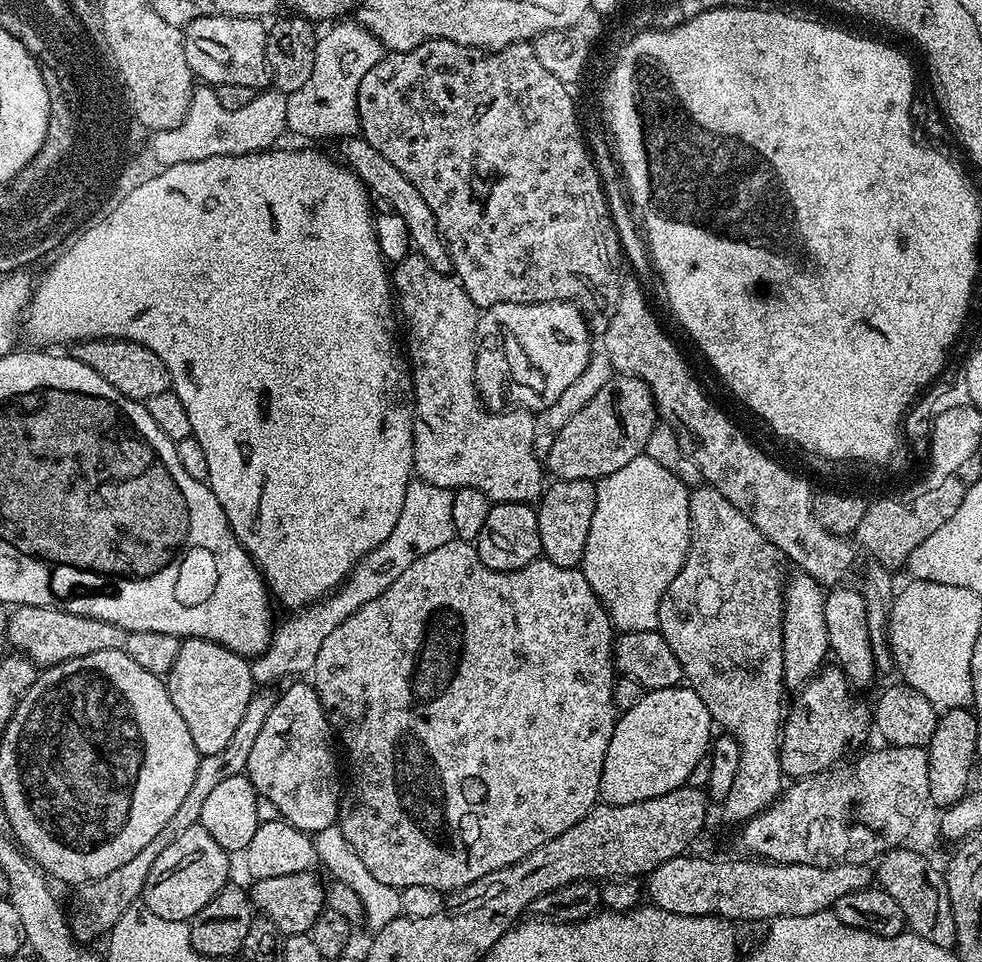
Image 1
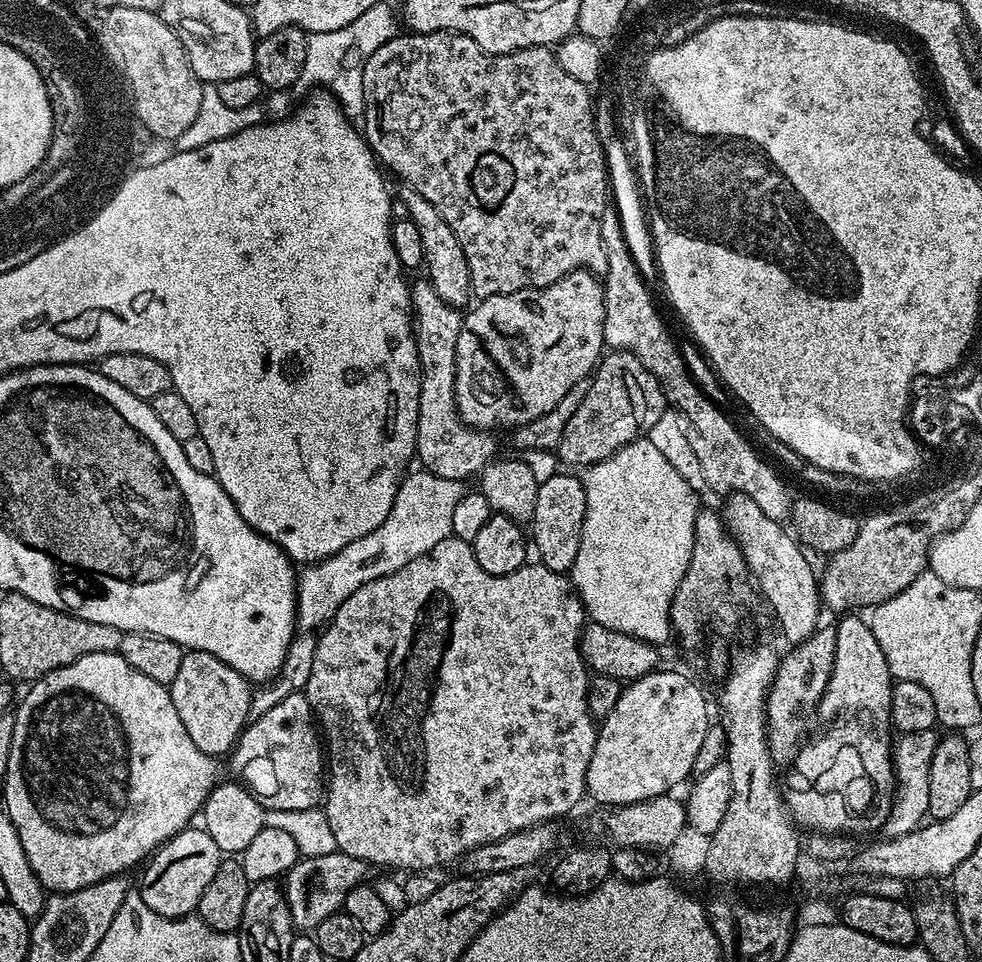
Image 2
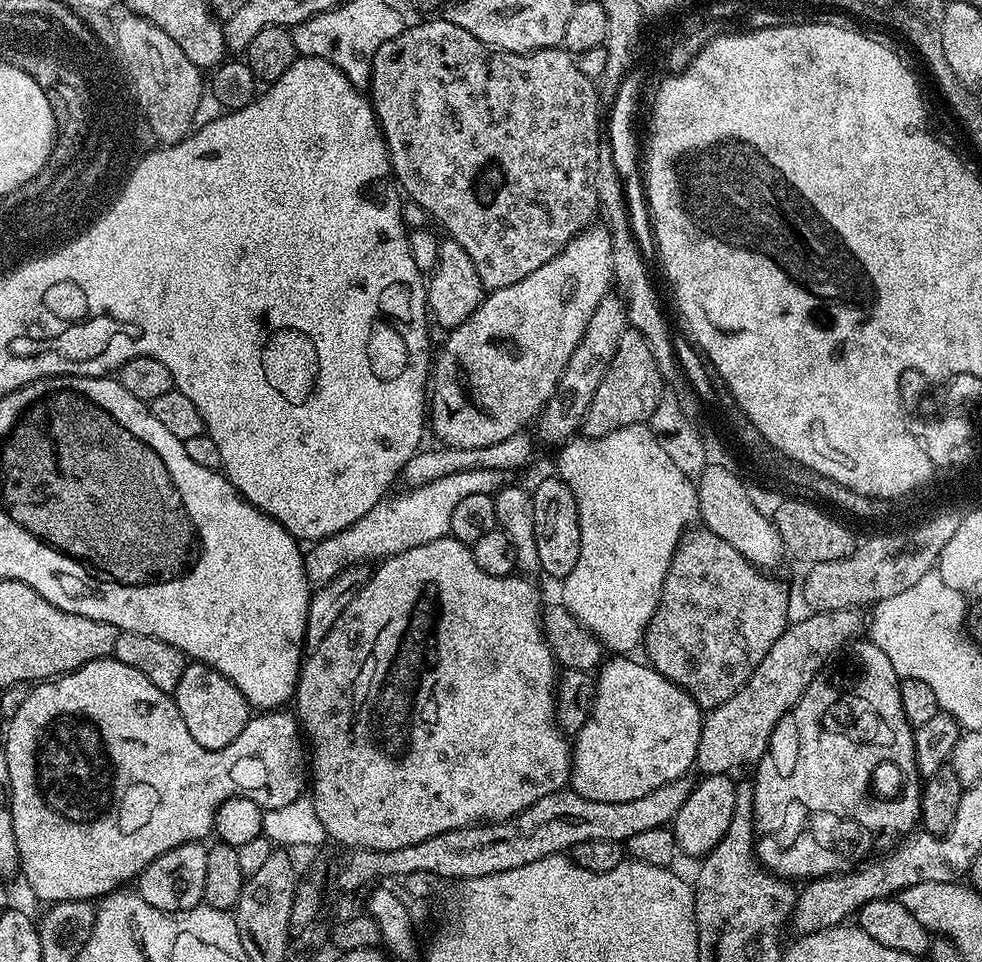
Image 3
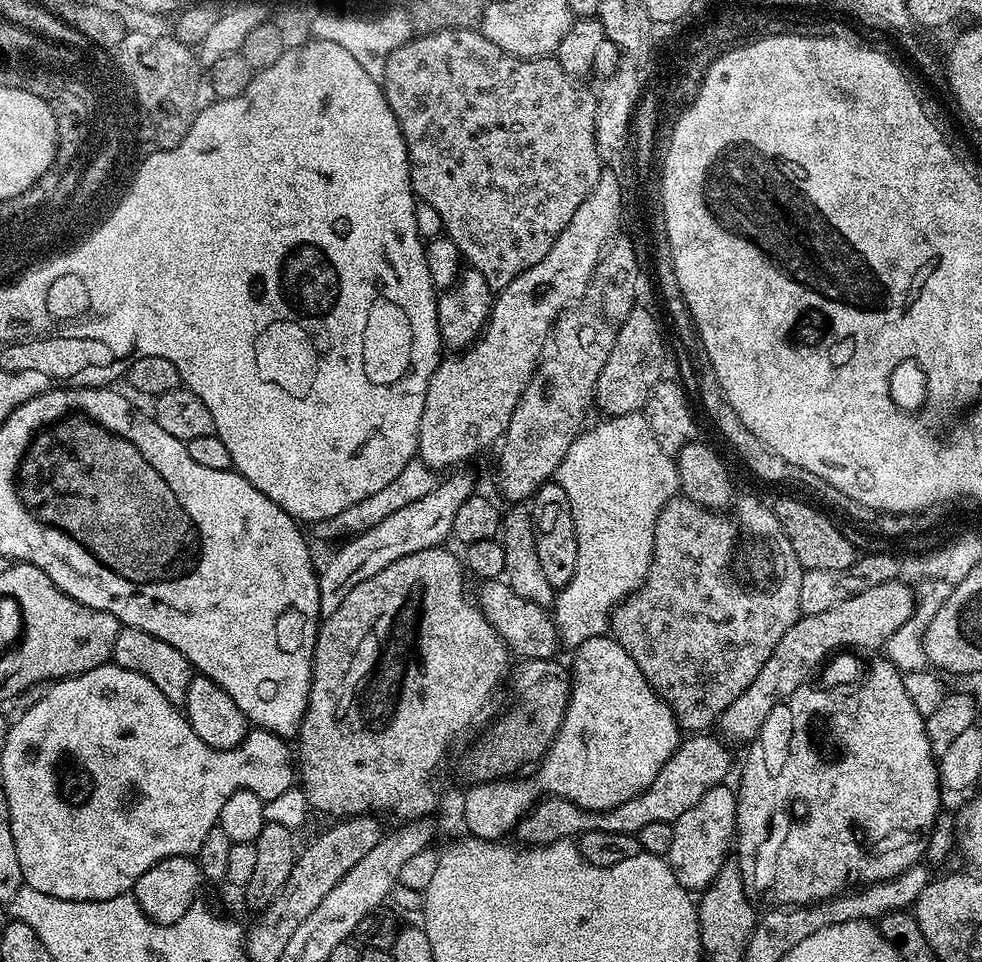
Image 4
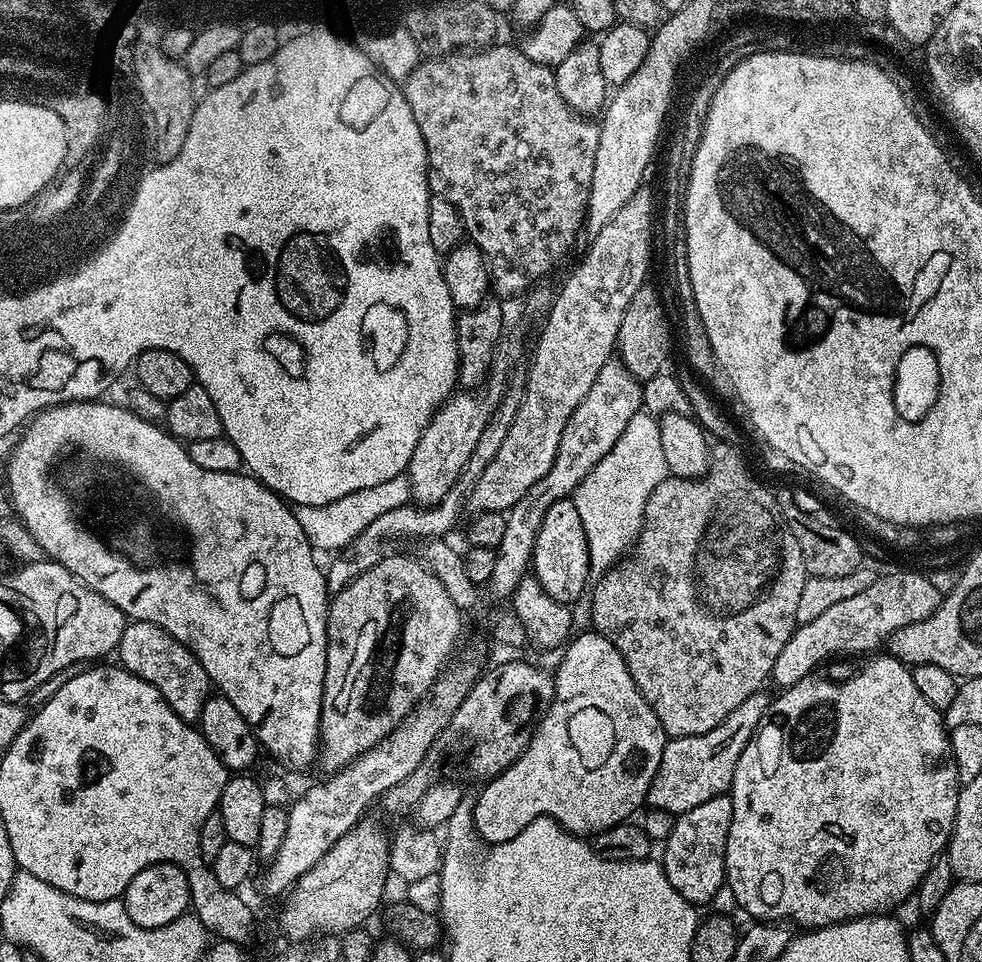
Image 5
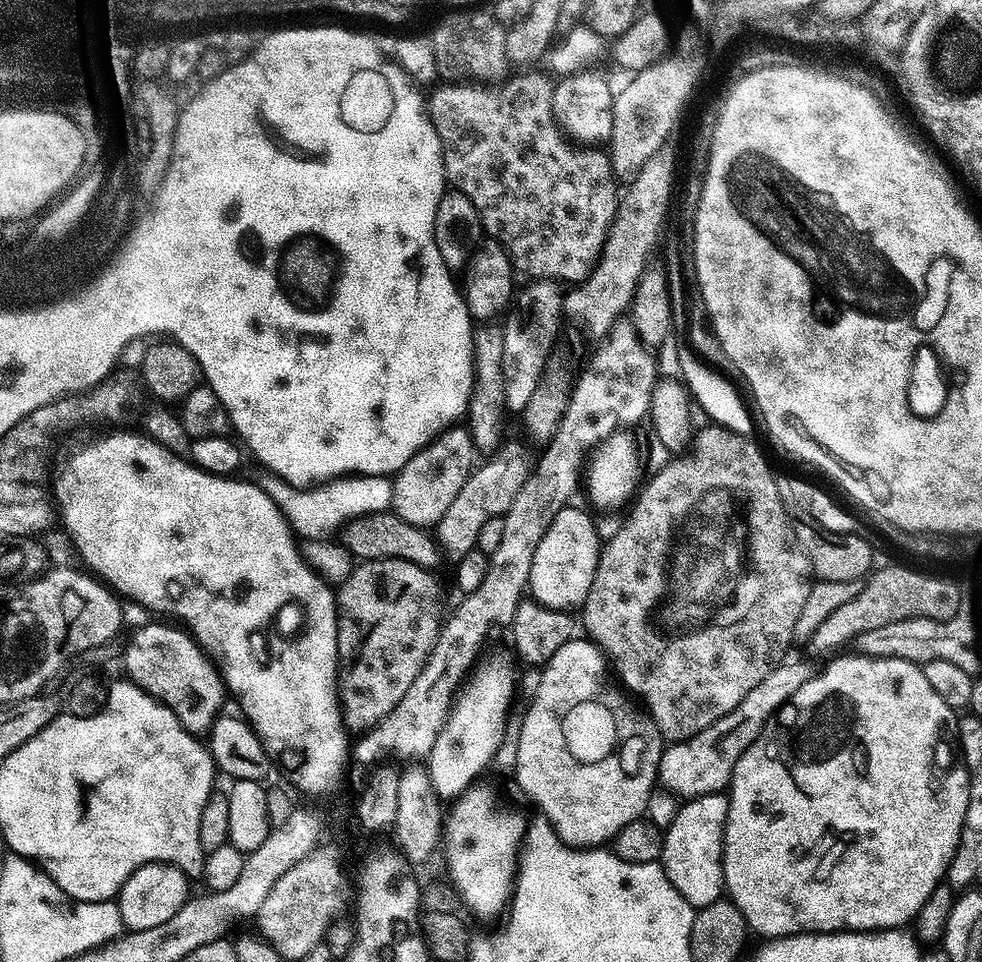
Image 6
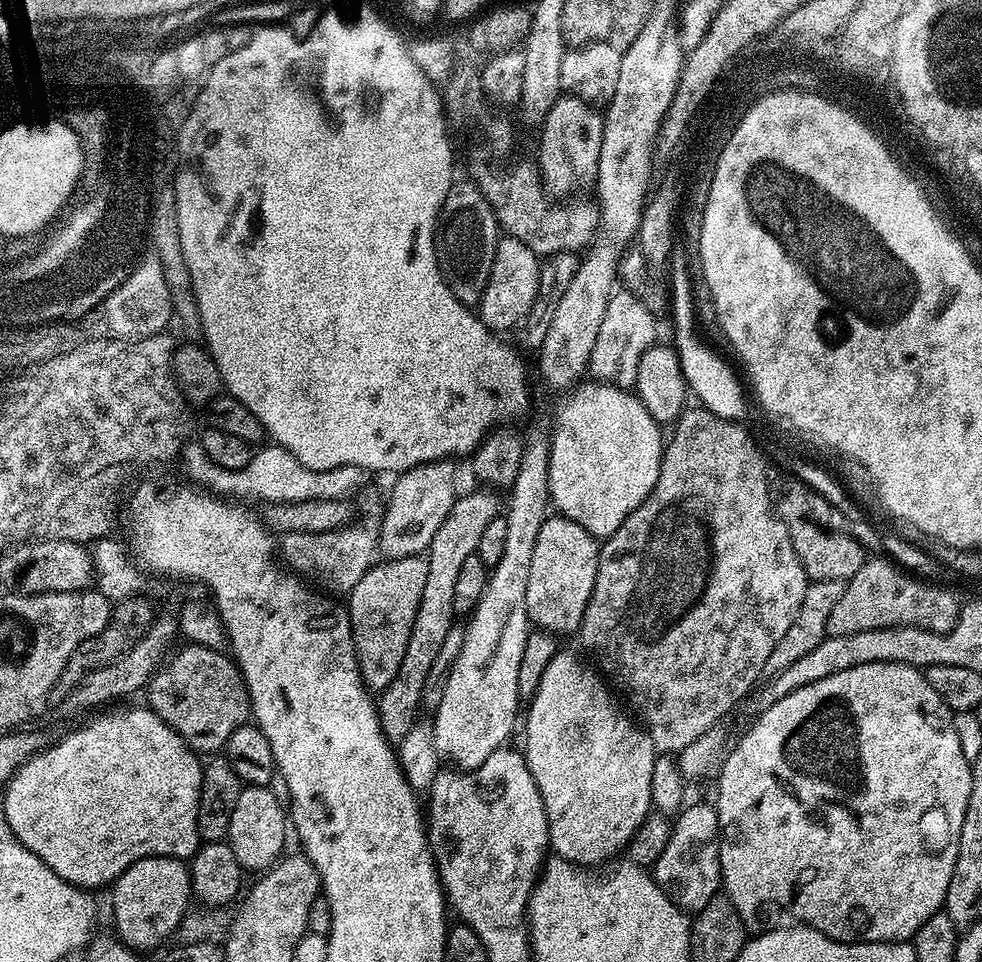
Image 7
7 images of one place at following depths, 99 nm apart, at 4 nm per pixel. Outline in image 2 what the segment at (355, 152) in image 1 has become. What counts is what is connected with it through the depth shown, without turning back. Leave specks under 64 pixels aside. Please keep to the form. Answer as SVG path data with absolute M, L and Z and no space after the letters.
M407 186L401 189L401 192L398 192L398 198L406 202L406 210L410 210L410 220L414 222L414 226L418 226L418 234L422 238L422 254L428 283L434 286L434 294L438 294L442 302L446 302L452 308L463 309L464 303L472 296L472 283L470 282L470 266L462 250L462 242L454 238L454 230L450 230L446 218L442 218L442 214L438 214L433 204L426 202L426 198L418 194L418 190Z

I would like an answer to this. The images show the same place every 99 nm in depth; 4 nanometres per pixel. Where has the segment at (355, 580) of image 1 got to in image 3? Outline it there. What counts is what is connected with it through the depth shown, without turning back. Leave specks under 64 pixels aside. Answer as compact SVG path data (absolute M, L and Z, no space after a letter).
M460 470L458 474L446 474L446 478L426 482L417 488L389 494L378 502L378 506L374 506L374 510L370 510L370 514L358 518L354 526L346 526L346 530L330 538L315 541L309 547L312 549L304 552L304 569L308 579L313 585L323 586L336 576L360 566L356 564L364 564L367 560L383 562L389 556L397 556L414 546L449 535L450 517L462 498L469 494L492 496L505 484L506 473L502 470Z

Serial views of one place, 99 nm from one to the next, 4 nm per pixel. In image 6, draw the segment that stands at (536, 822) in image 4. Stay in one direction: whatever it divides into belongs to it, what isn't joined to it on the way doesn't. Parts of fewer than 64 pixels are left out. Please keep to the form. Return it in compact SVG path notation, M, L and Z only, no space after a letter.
M790 660L777 663L770 674L766 674L766 678L762 678L762 682L758 682L758 686L754 686L754 690L750 690L734 710L718 718L718 722L706 726L706 730L694 734L689 740L669 743L660 754L659 783L677 798L723 793L732 783L732 771L738 758L742 758L742 754L762 734L769 718L800 687L810 682L814 668L804 660Z

